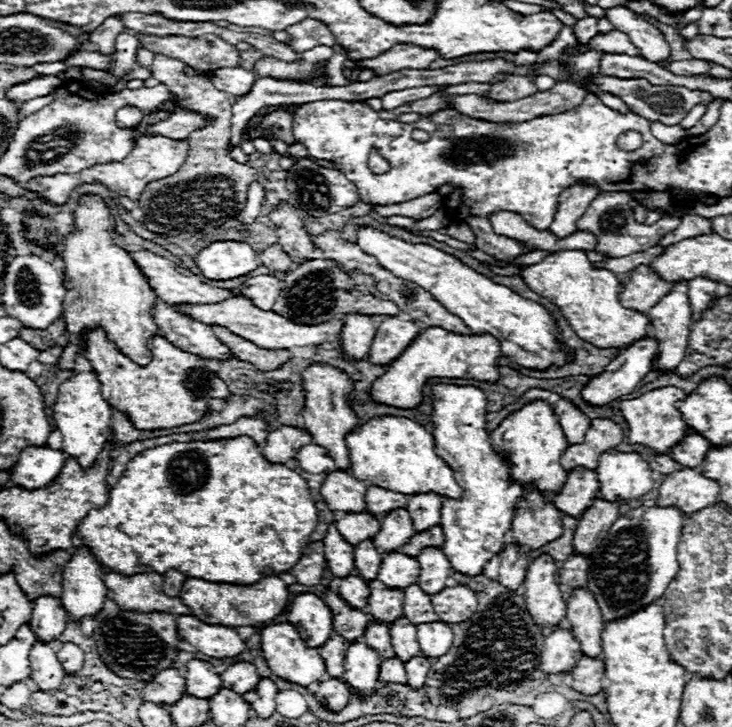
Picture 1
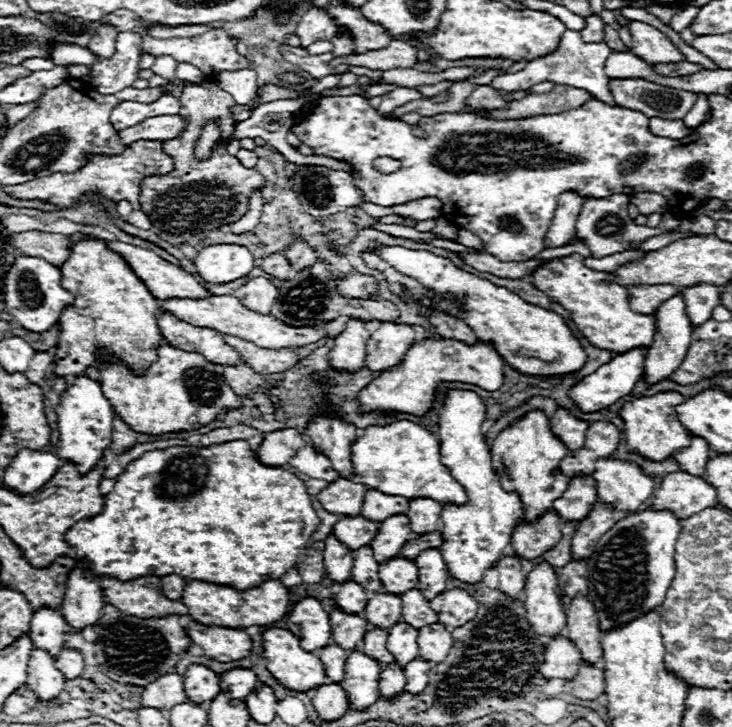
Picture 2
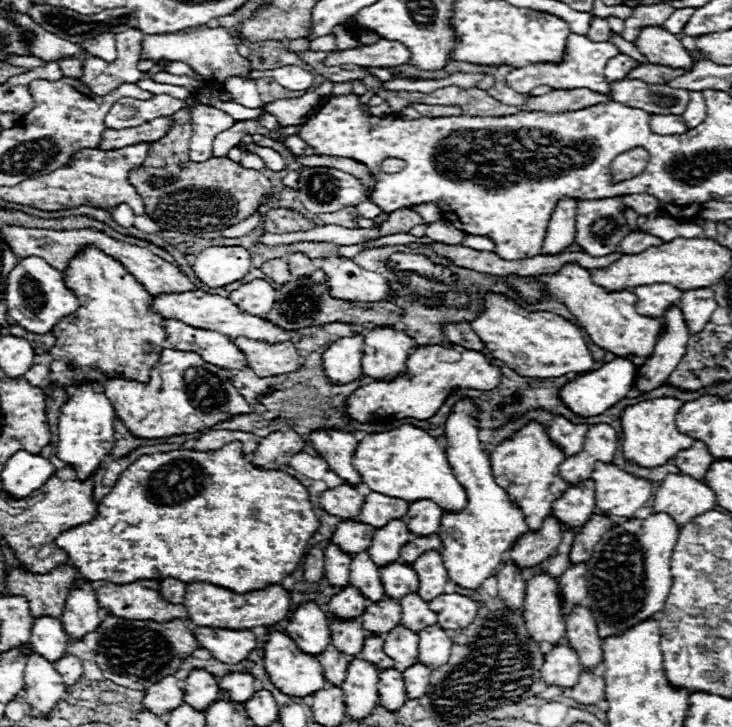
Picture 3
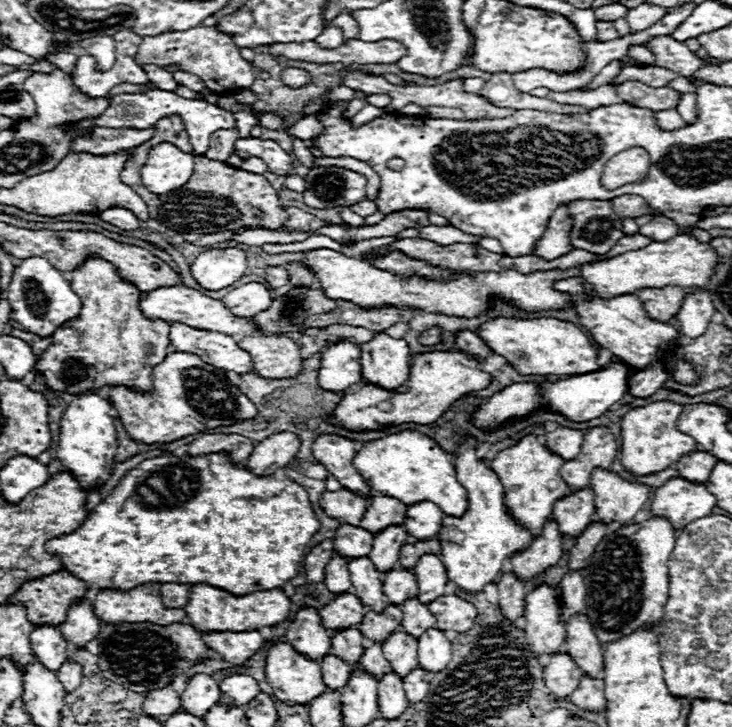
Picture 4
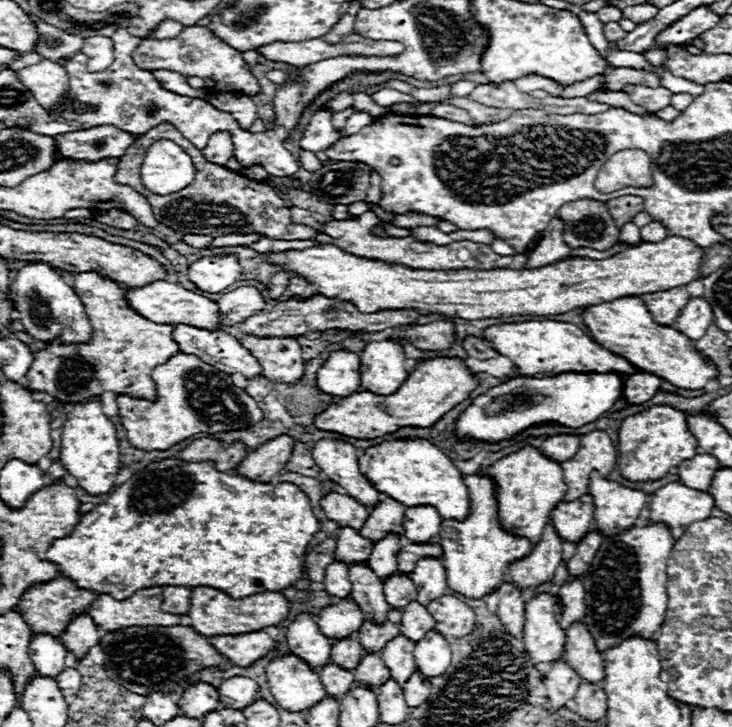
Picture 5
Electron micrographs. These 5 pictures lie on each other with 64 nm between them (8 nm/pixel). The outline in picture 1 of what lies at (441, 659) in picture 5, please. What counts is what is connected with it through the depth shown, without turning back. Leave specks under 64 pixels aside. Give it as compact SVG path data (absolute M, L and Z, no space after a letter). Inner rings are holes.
M430 622L418 626L418 644L422 648L422 656L440 658L452 648L452 628L444 622Z

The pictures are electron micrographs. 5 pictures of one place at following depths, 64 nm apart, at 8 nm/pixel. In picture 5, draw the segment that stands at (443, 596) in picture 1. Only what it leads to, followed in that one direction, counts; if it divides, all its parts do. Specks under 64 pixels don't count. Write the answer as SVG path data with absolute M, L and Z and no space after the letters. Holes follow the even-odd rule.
M454 596L436 598L426 608L434 616L436 630L442 636L462 638L462 636L470 634L476 626L476 614L464 602L460 602Z

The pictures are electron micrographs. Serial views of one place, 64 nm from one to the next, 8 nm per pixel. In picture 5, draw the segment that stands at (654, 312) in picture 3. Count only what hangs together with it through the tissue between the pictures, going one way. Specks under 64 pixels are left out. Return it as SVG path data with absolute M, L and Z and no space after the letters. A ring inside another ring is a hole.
M704 278L684 286L670 288L670 290L642 294L640 298L658 324L670 326L670 324L674 324L674 320L678 318L678 312L688 304L690 298L703 296L706 288L704 288L702 280Z

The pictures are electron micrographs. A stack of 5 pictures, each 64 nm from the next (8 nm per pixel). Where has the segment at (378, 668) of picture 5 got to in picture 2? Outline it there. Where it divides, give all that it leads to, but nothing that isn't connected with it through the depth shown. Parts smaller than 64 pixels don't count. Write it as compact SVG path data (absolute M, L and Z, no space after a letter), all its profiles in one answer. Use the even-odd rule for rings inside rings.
M372 628L366 632L364 640L362 640L362 652L366 656L372 656L374 660L380 660L382 666L394 662L394 658L390 656L390 652L386 652L386 630L380 630L380 628Z

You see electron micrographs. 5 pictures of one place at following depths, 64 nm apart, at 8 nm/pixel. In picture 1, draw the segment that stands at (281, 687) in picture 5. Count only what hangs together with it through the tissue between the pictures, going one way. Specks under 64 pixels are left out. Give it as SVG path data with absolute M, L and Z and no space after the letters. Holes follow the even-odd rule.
M288 622L284 624L274 624L274 626L268 626L262 630L260 634L260 648L262 648L262 656L268 664L268 668L282 680L286 682L292 682L292 684L298 684L298 686L304 686L308 688L312 682L320 682L324 680L326 676L326 666L324 666L324 660L320 658L320 654L312 648L306 648L304 646L304 640L300 638L300 634L296 632L296 628Z

